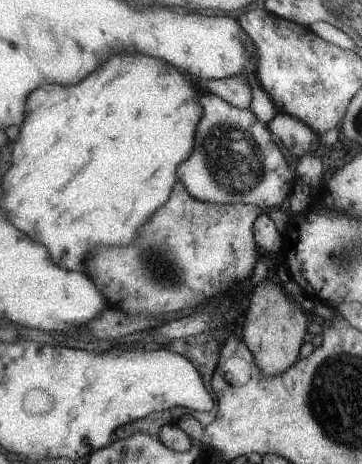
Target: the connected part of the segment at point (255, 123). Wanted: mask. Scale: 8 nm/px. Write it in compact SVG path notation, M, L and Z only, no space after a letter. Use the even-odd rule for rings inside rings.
M200 91L198 102L202 116L197 122L193 149L176 169L176 179L184 185L187 193L193 199L212 204L253 204L259 209L278 209L285 205L297 177L267 126L250 112L250 108L234 108L215 94Z

